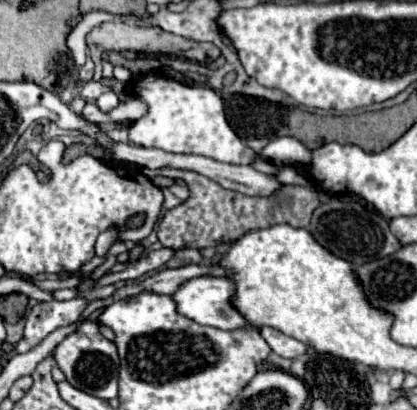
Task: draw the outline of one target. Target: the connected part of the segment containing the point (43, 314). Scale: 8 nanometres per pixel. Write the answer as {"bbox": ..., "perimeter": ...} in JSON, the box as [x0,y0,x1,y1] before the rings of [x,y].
{"bbox":[16,297,88,353],"perimeter":[[[76,297],[70,301],[48,301],[48,303],[38,303],[36,307],[32,307],[28,319],[26,319],[26,327],[24,327],[24,335],[20,339],[20,343],[16,345],[18,353],[30,351],[34,349],[48,333],[56,331],[58,327],[66,327],[72,325],[80,319],[82,311],[86,309],[88,301],[84,297]]]}

